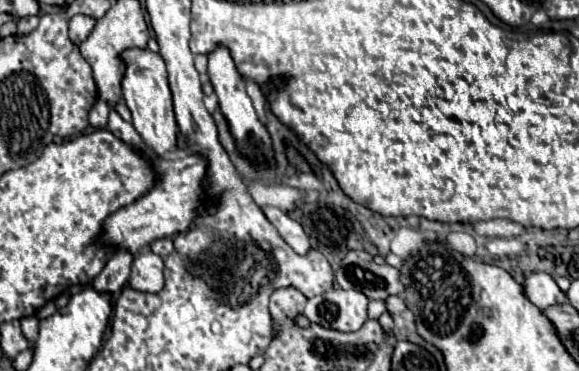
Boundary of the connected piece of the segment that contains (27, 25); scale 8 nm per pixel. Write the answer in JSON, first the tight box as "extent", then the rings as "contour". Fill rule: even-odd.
{"extent":[17,16,39,34],"contour":[[[29,16],[21,19],[17,22],[17,34],[28,34],[28,32],[32,32],[34,28],[37,28],[39,24],[38,16]]]}

